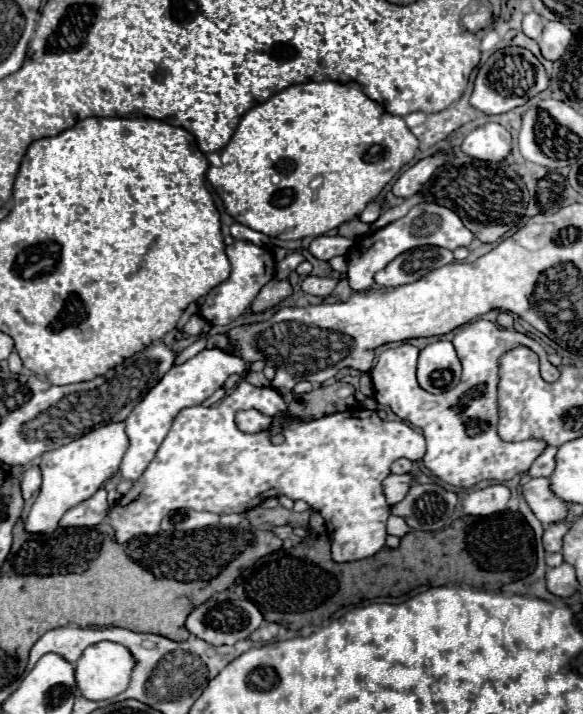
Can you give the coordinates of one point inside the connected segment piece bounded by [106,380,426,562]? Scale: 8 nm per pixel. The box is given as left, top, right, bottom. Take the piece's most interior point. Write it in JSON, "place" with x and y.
{"place":[336,463]}

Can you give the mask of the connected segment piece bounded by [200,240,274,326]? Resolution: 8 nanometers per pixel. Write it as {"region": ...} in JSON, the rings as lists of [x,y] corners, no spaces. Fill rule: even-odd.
{"region":[[[236,240],[234,244],[226,246],[226,254],[232,264],[230,278],[224,280],[222,284],[218,284],[216,288],[212,288],[208,292],[208,296],[204,298],[204,306],[200,308],[200,314],[204,316],[204,320],[208,324],[226,326],[226,324],[234,322],[252,304],[252,300],[256,298],[260,288],[274,276],[274,256],[266,248],[260,248],[246,240]]]}

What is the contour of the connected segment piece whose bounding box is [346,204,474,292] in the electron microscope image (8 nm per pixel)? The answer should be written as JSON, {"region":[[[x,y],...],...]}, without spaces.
{"region":[[[418,204],[404,218],[354,240],[354,246],[346,254],[350,288],[356,292],[372,288],[374,286],[374,274],[378,270],[382,270],[388,262],[392,262],[398,254],[402,254],[410,248],[434,244],[434,246],[454,250],[458,246],[470,246],[472,240],[474,240],[474,234],[462,224],[462,220],[452,210],[442,208],[438,204]]]}

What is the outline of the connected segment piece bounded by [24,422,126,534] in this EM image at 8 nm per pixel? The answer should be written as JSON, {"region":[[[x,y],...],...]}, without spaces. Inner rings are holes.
{"region":[[[112,422],[108,426],[100,426],[70,444],[46,452],[40,462],[42,468],[40,494],[36,496],[30,514],[24,522],[26,530],[42,534],[54,532],[66,510],[70,510],[74,504],[80,504],[86,496],[92,496],[98,488],[104,486],[106,480],[110,480],[118,472],[118,464],[122,462],[124,452],[126,452],[124,422]]]}

